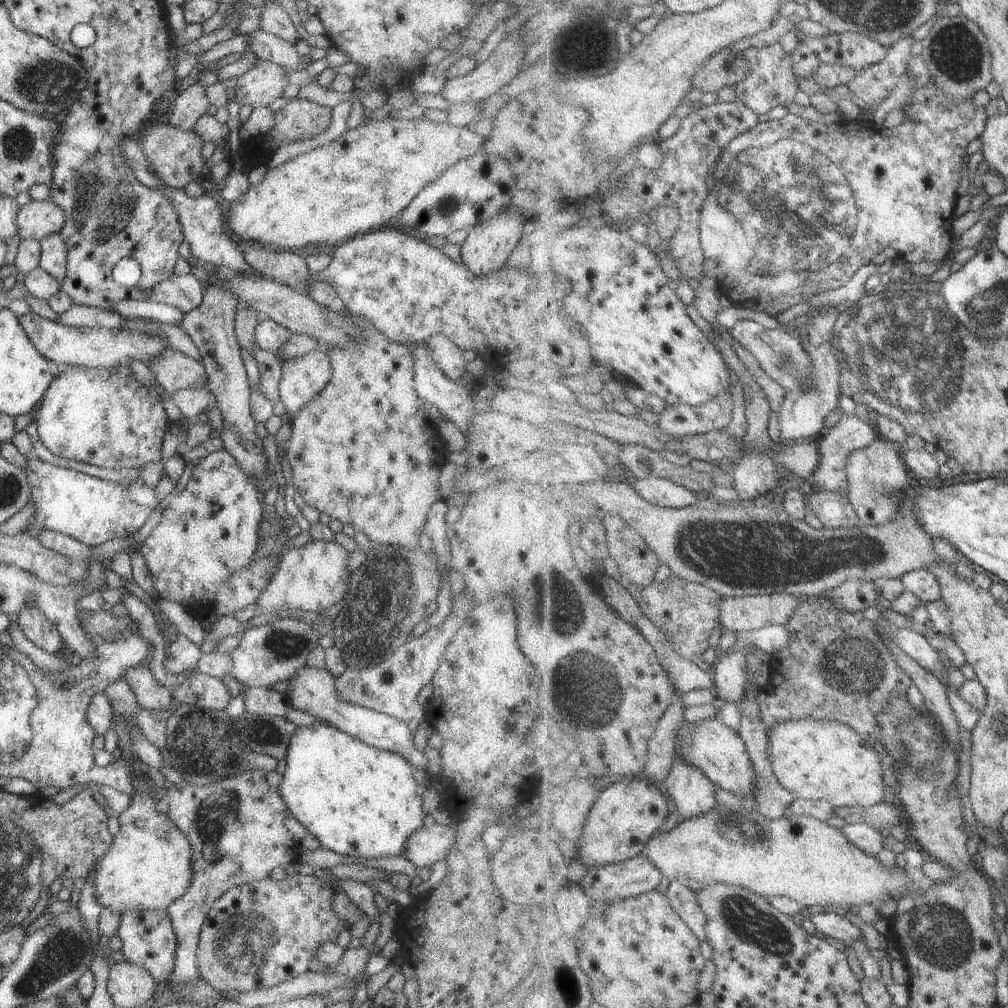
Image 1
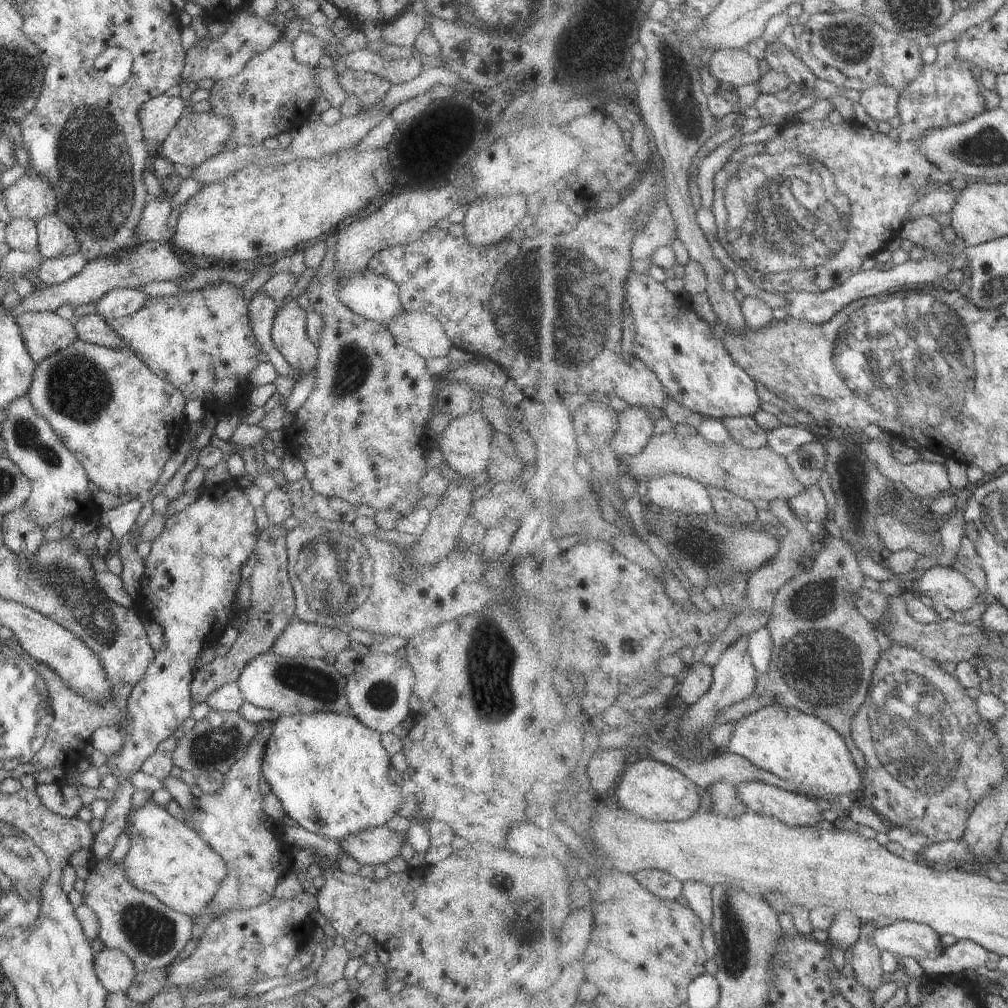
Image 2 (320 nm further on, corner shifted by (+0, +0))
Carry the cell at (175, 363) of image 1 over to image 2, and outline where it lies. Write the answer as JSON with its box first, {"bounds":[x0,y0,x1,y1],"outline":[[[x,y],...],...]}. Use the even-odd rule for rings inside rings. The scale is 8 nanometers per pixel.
{"bounds":[73,314,126,349],"outline":[[[89,314],[73,319],[77,338],[87,343],[115,349],[126,347],[125,342],[110,328],[100,314]]]}

